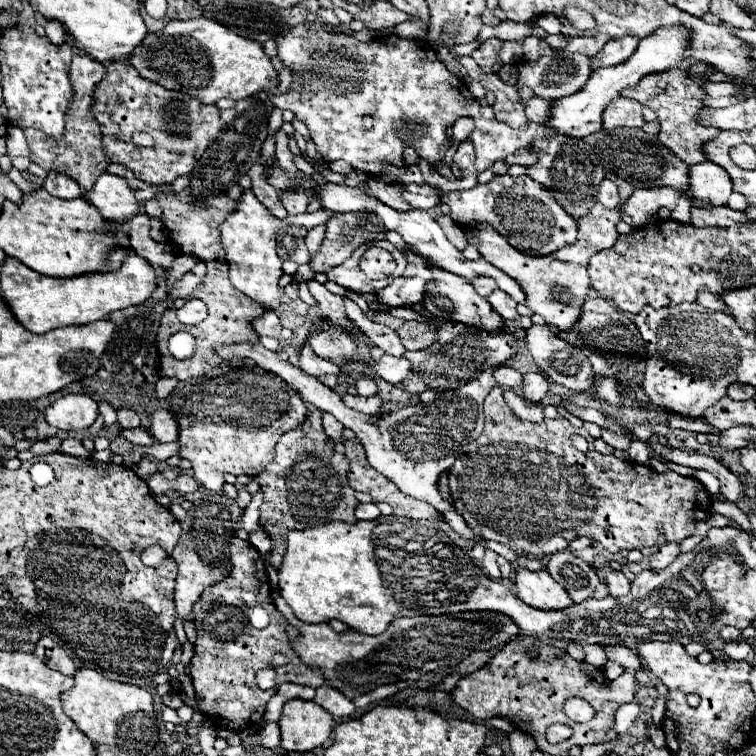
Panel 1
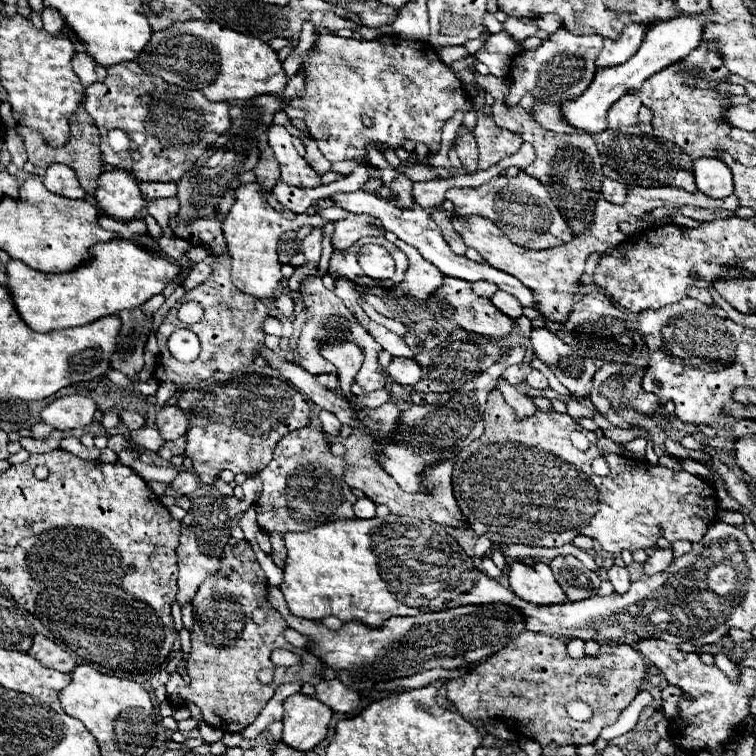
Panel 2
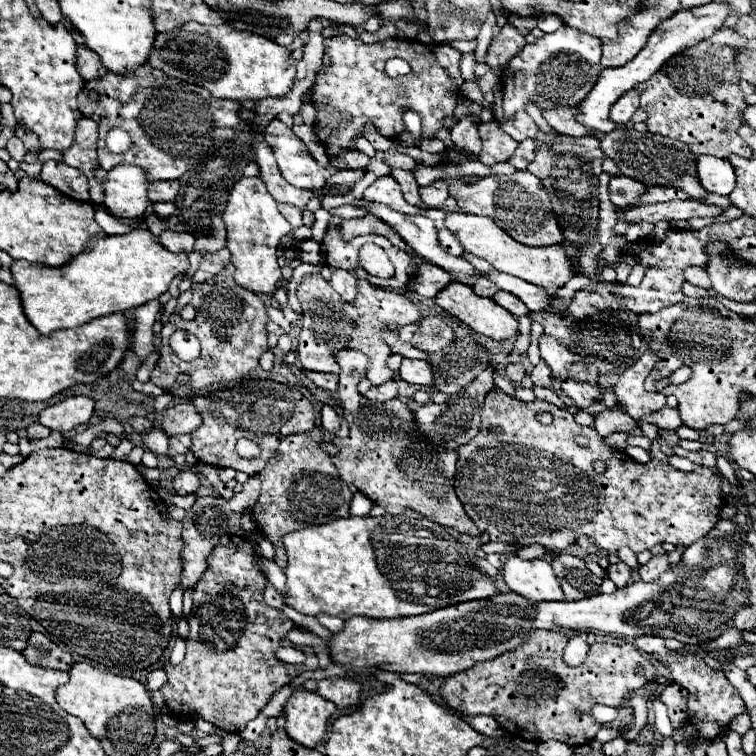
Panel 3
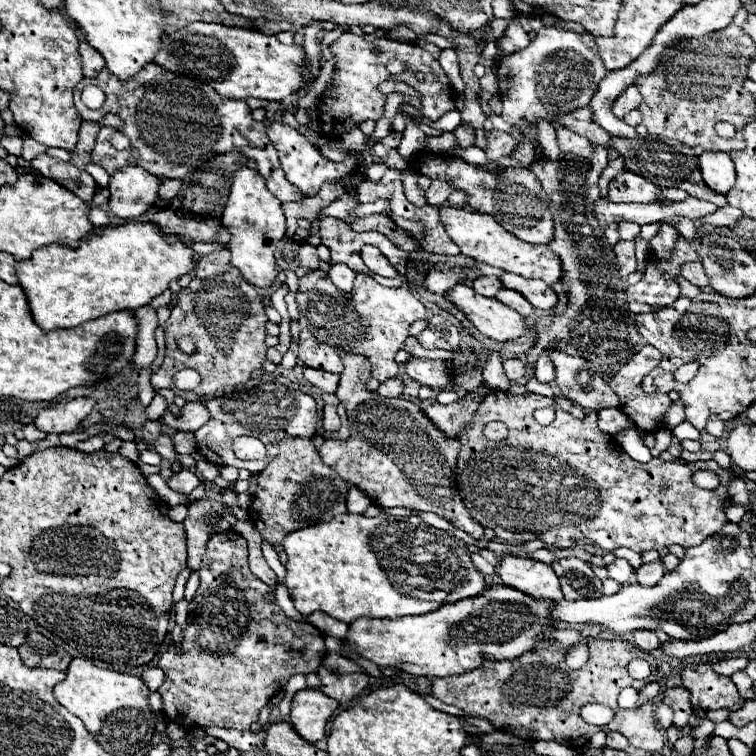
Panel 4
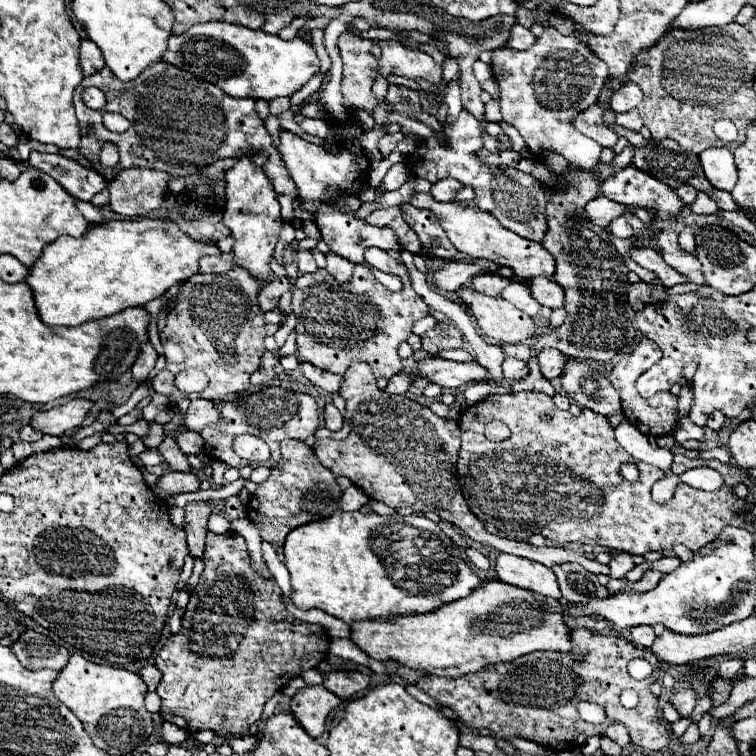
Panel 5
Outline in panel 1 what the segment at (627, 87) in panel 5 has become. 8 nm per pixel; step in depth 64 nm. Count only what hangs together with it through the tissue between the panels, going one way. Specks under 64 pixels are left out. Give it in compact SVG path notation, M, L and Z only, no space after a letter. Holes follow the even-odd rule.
M616 98L614 102L610 102L604 112L602 112L602 128L612 130L612 128L620 128L620 126L644 126L644 118L642 118L642 106L638 106L636 100L630 98Z

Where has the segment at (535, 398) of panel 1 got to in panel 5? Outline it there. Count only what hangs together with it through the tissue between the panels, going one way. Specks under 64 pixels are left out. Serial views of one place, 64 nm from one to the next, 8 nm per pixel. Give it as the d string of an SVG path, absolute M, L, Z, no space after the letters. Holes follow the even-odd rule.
M542 350L538 356L538 364L540 364L540 372L546 380L554 380L562 374L564 362L568 358L564 354L560 354L558 350Z

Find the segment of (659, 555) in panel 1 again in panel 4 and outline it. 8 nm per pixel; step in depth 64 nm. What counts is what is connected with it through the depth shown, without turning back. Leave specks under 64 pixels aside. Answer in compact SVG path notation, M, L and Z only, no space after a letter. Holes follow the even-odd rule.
M658 558L656 562L642 564L636 570L636 576L638 576L638 584L642 584L642 586L654 586L664 576L664 562Z

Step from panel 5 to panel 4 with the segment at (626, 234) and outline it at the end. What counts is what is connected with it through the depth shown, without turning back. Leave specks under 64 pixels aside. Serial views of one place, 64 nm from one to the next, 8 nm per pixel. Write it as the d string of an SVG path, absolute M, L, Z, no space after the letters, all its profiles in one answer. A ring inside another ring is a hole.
M618 222L618 232L622 240L636 240L640 234L640 226L632 222Z

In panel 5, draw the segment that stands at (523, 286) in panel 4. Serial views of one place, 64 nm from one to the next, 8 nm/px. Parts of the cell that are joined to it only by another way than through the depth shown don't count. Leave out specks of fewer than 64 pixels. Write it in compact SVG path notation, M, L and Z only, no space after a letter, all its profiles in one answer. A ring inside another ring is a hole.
M510 276L512 282L524 282L532 294L532 298L542 304L544 308L562 308L564 306L564 290L556 284L550 282L548 278L534 278L534 280L524 280L520 276Z

